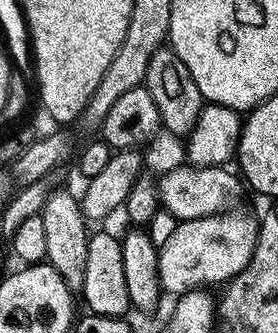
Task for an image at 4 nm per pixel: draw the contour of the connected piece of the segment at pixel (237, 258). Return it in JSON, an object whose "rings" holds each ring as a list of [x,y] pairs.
{"rings":[[[239,210],[176,223],[169,242],[159,248],[159,281],[164,293],[172,292],[172,297],[178,298],[184,292],[211,286],[207,284],[223,286],[249,266],[259,237],[259,220],[247,212],[235,211]]]}

